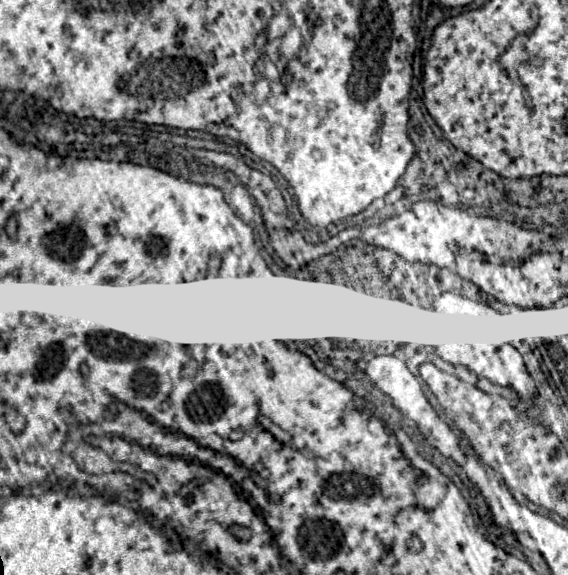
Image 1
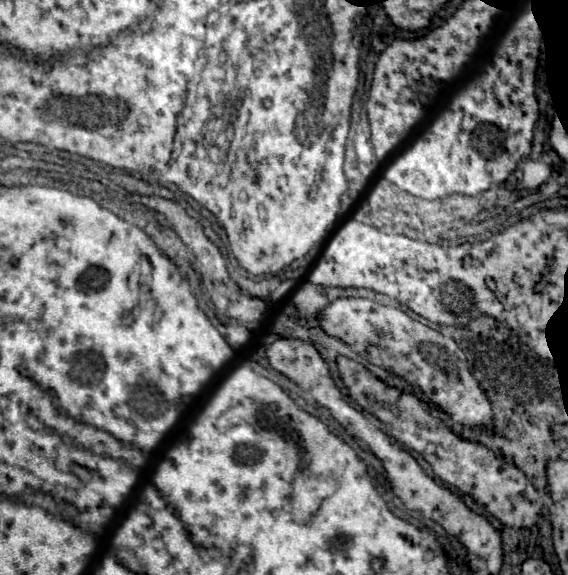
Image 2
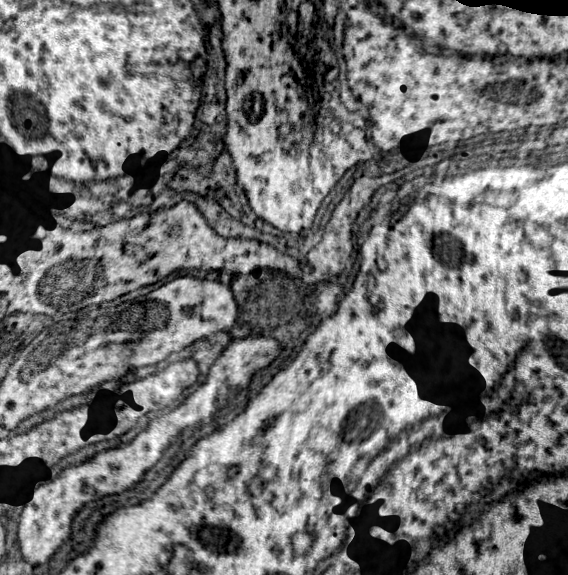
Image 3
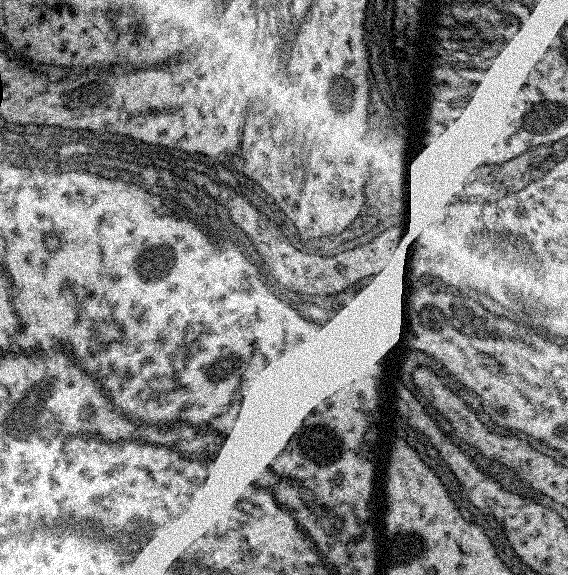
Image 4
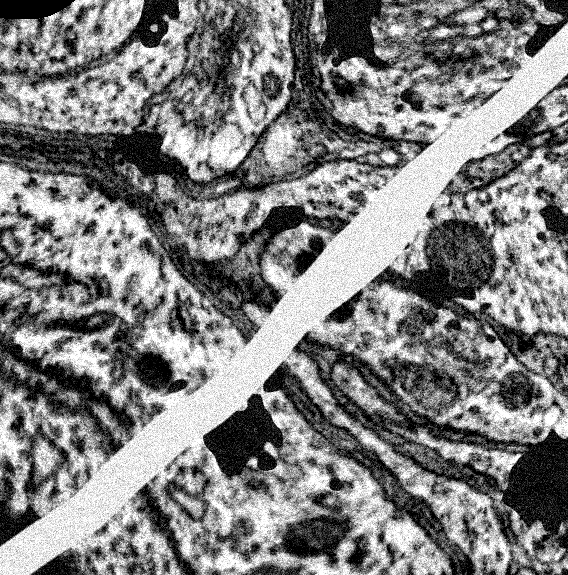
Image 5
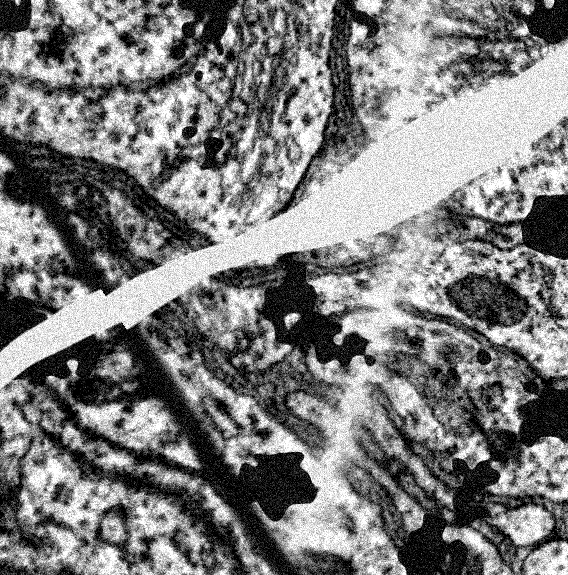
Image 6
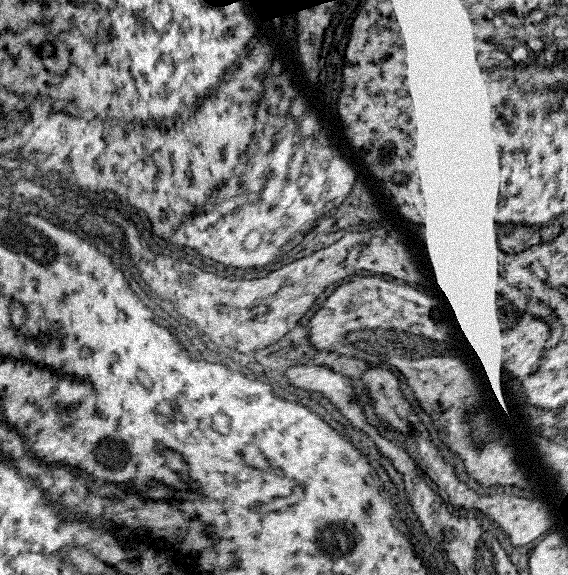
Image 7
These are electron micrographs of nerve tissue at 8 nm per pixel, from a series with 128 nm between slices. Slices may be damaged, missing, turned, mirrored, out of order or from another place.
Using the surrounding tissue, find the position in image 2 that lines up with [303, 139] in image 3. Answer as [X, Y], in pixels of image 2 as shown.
[242, 171]

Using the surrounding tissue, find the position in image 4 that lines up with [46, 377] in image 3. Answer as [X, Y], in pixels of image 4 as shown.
[563, 402]

